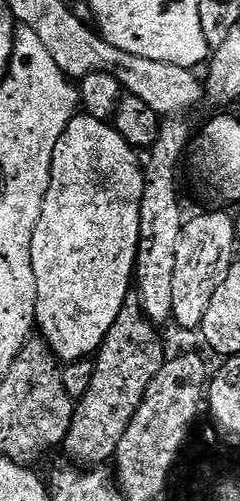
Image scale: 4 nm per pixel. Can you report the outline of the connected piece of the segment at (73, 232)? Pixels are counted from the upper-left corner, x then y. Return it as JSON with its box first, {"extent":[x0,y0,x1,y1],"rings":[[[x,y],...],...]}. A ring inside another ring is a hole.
{"extent":[32,114,144,361],"rings":[[[76,114],[56,142],[48,194],[32,234],[32,270],[36,274],[36,328],[59,361],[93,357],[116,314],[128,303],[138,263],[140,204],[144,198],[144,164],[139,153],[107,121]]]}

